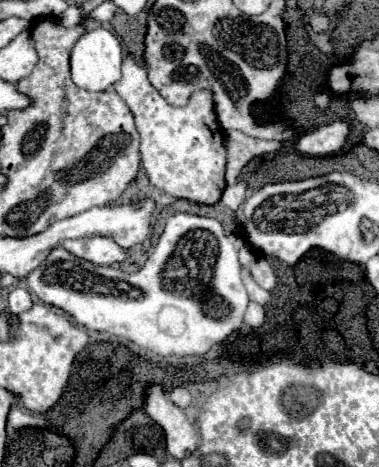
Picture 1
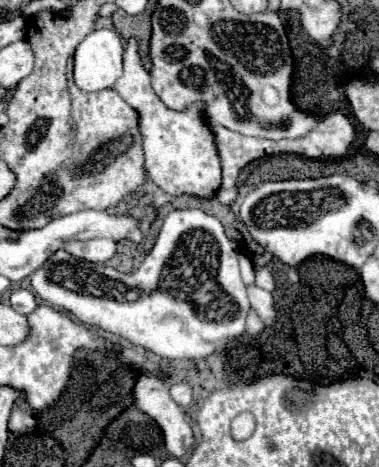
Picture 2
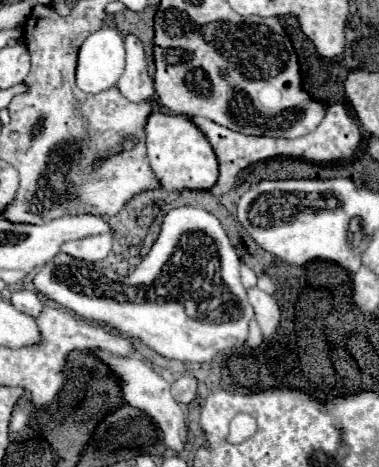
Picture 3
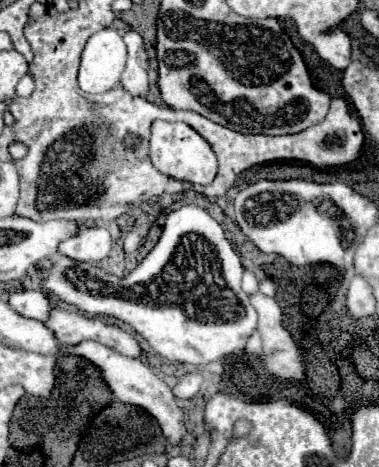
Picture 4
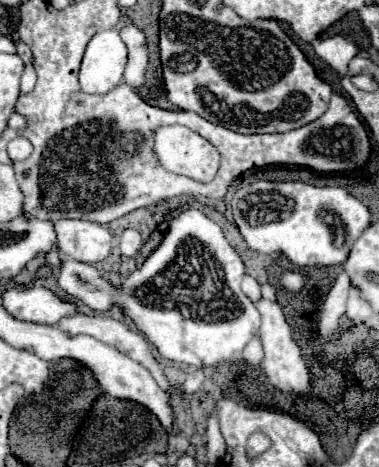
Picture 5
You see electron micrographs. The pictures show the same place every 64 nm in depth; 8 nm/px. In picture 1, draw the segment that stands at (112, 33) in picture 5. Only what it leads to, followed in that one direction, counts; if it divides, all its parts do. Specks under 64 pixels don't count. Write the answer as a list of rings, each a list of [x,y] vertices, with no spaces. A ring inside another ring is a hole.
[[[96,28],[82,34],[70,52],[70,72],[74,84],[90,92],[102,92],[112,88],[120,80],[120,66],[122,66],[122,46],[116,34],[112,34],[106,28]]]

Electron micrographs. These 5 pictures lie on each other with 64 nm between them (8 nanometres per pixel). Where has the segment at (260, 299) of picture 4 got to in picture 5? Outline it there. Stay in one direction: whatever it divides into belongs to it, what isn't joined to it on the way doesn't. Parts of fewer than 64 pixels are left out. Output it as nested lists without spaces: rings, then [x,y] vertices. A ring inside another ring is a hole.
[[[244,276],[242,280],[242,292],[250,298],[256,300],[254,306],[258,308],[258,312],[262,314],[262,326],[260,326],[260,340],[264,346],[264,362],[262,368],[266,372],[266,376],[270,378],[270,382],[280,388],[282,392],[294,392],[294,394],[306,394],[310,390],[310,372],[308,366],[302,358],[302,352],[298,348],[298,344],[292,338],[292,330],[288,326],[288,322],[284,320],[282,308],[266,298],[260,298],[260,284],[252,278],[252,276]],[[260,298],[260,300],[258,300]]]

